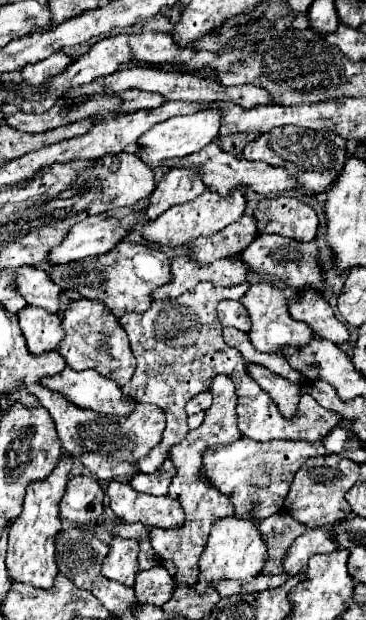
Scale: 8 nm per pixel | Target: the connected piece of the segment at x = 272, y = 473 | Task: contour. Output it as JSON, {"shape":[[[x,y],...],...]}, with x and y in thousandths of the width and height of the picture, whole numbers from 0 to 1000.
{"shape":[[[658,706],[642,716],[577,719],[555,732],[555,768],[604,797],[626,800],[653,835],[697,835],[697,842],[757,829],[779,813],[795,774],[817,752],[828,752],[828,726],[839,713],[801,710],[735,710],[702,713]]]}

